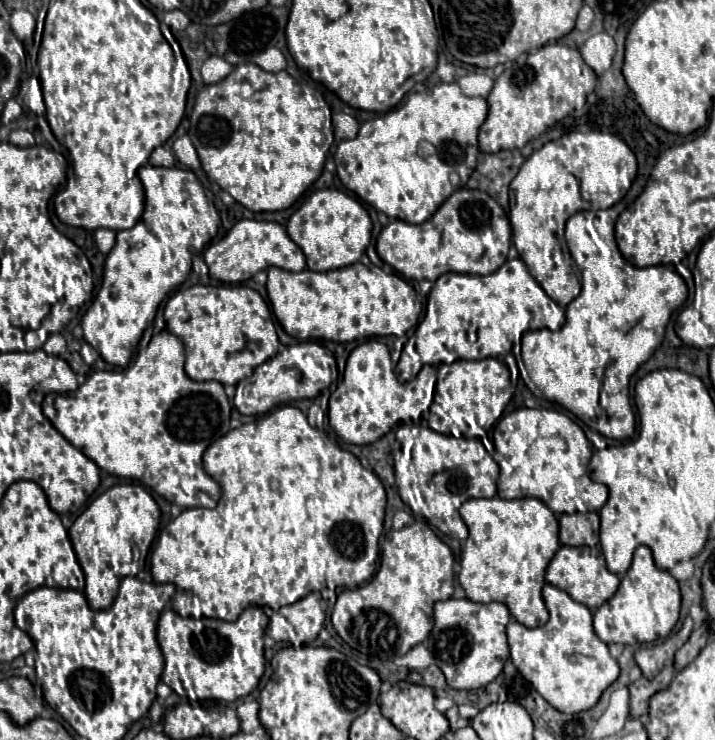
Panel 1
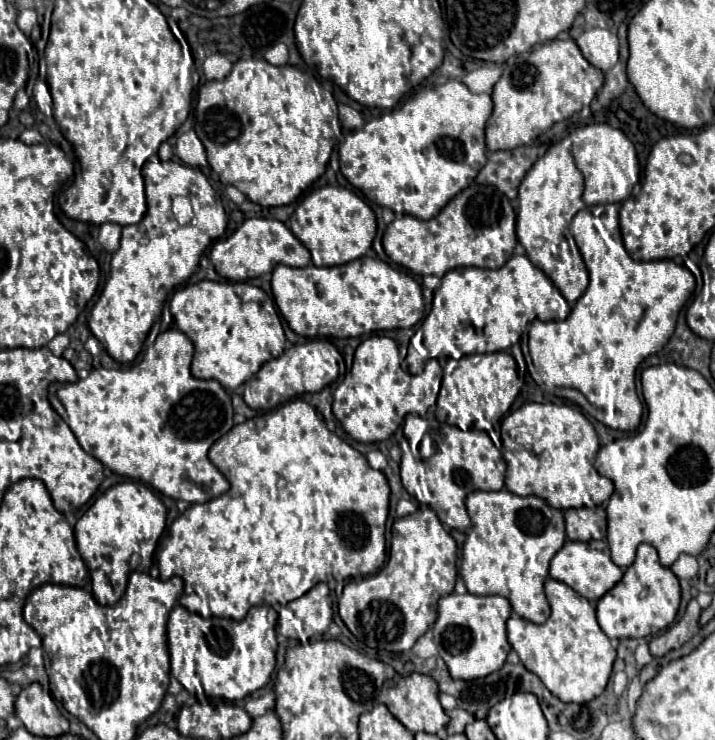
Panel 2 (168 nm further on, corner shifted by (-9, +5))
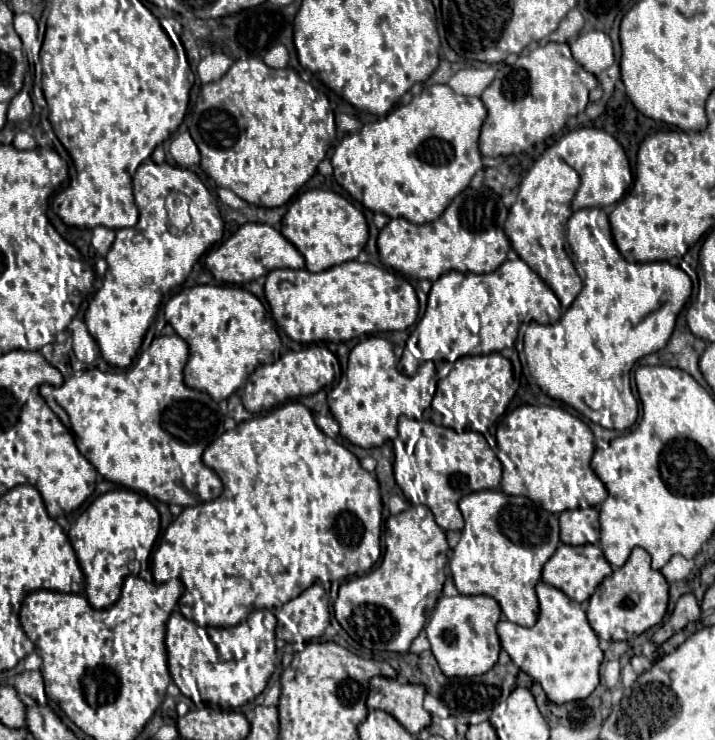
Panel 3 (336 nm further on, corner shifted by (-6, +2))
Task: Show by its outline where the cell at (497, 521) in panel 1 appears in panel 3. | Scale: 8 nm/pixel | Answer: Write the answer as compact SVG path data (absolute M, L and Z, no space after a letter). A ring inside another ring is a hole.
M502 491L470 493L460 499L458 507L466 521L450 559L450 571L458 593L488 595L498 601L508 621L532 627L540 609L534 587L540 581L544 563L560 543L558 517L526 497L506 495Z

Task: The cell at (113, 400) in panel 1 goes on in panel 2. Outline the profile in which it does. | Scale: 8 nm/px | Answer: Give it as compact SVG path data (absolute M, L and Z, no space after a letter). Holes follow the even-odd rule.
M167 330L167 332L161 332L155 340L155 344L151 348L145 350L141 362L135 362L133 366L129 366L127 370L107 370L107 368L95 368L89 372L87 378L75 382L75 384L61 384L61 388L57 390L57 396L61 400L61 404L65 406L65 422L69 424L69 428L73 430L73 434L77 436L81 448L85 452L89 452L91 456L95 456L101 464L105 464L107 468L111 468L113 472L117 474L123 474L123 476L129 476L129 478L135 478L135 480L141 480L145 484L149 484L151 488L159 490L161 494L165 496L171 496L175 500L185 500L185 502L209 502L211 498L217 498L219 494L225 494L229 490L229 482L223 478L223 474L219 474L219 470L211 464L207 452L211 448L211 444L221 438L223 434L227 434L231 428L233 428L233 406L231 406L231 396L229 392L215 380L199 380L191 374L191 362L194 354L194 346L181 332L181 330Z

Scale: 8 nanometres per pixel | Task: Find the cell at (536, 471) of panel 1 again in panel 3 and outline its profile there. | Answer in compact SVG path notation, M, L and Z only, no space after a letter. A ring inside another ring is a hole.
M522 405L500 419L495 437L496 456L504 469L500 483L504 493L524 495L550 513L594 507L608 497L604 483L590 466L594 435L576 415L560 407Z

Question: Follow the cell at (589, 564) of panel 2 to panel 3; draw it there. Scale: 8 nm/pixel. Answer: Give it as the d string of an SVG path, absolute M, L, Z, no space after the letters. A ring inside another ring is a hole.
M560 545L556 549L556 553L546 561L544 569L542 569L542 581L564 591L570 599L582 603L588 601L588 597L596 591L596 587L600 585L600 581L604 577L608 577L612 573L610 563L604 559L602 549L598 545L580 545L580 547L572 547L572 545Z

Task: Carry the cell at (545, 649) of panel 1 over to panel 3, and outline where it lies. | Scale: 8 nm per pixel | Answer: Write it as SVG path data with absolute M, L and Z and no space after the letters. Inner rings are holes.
M540 581L536 585L536 595L540 599L540 615L532 627L512 625L506 619L498 621L496 629L502 649L510 655L516 667L524 669L542 685L552 703L586 699L598 685L598 667L602 663L598 637L588 625L580 603L568 599L560 589Z

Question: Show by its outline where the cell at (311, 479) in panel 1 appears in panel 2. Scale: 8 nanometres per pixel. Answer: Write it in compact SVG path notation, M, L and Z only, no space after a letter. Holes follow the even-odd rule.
M294 398L287 404L259 414L255 418L249 418L245 424L233 426L225 436L221 436L209 450L209 460L219 468L221 474L229 480L231 488L219 498L213 498L207 504L193 504L187 508L167 530L167 534L161 538L159 549L156 555L156 564L161 572L161 580L181 576L184 582L184 593L180 598L180 604L190 612L196 613L205 618L211 616L221 618L233 618L241 620L249 612L251 606L255 604L281 604L285 606L291 600L301 598L307 590L311 590L317 582L326 582L336 596L342 594L345 580L347 578L357 578L357 576L369 576L375 574L383 564L385 564L385 522L387 522L387 512L389 512L389 484L383 472L373 470L365 456L351 448L347 442L343 442L339 436L329 432L317 410L300 398Z

